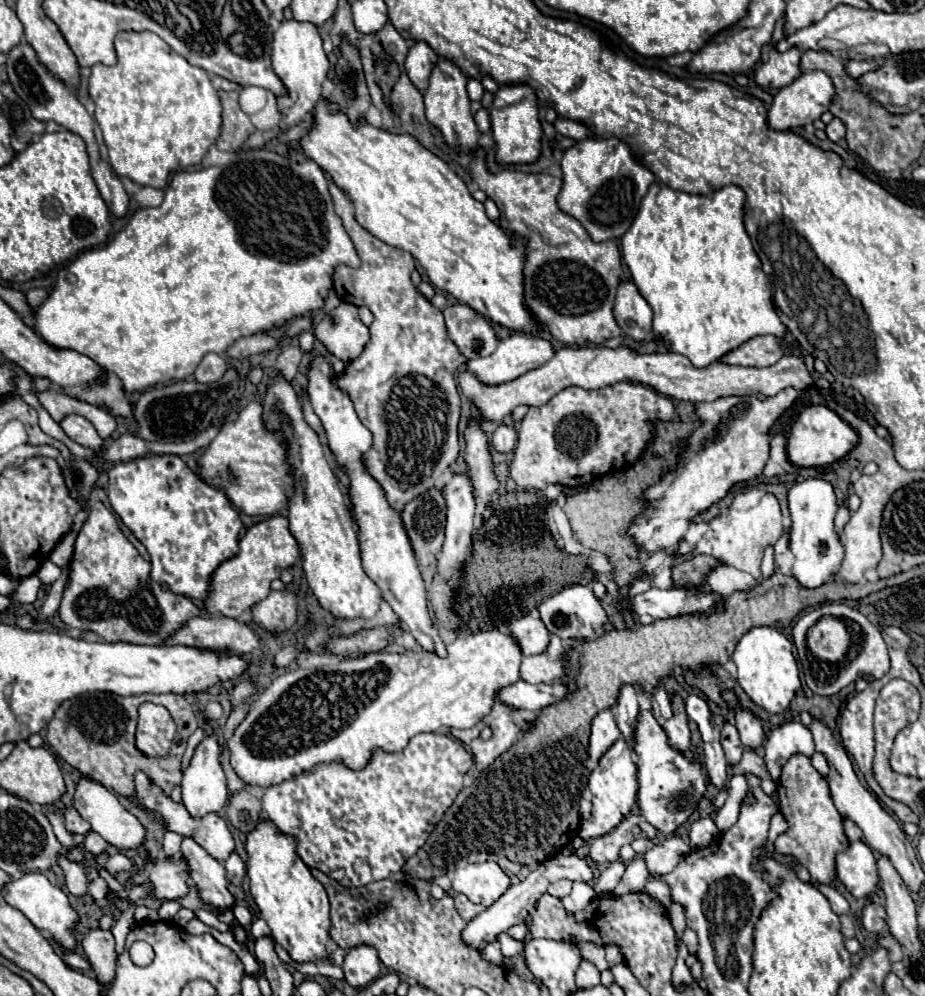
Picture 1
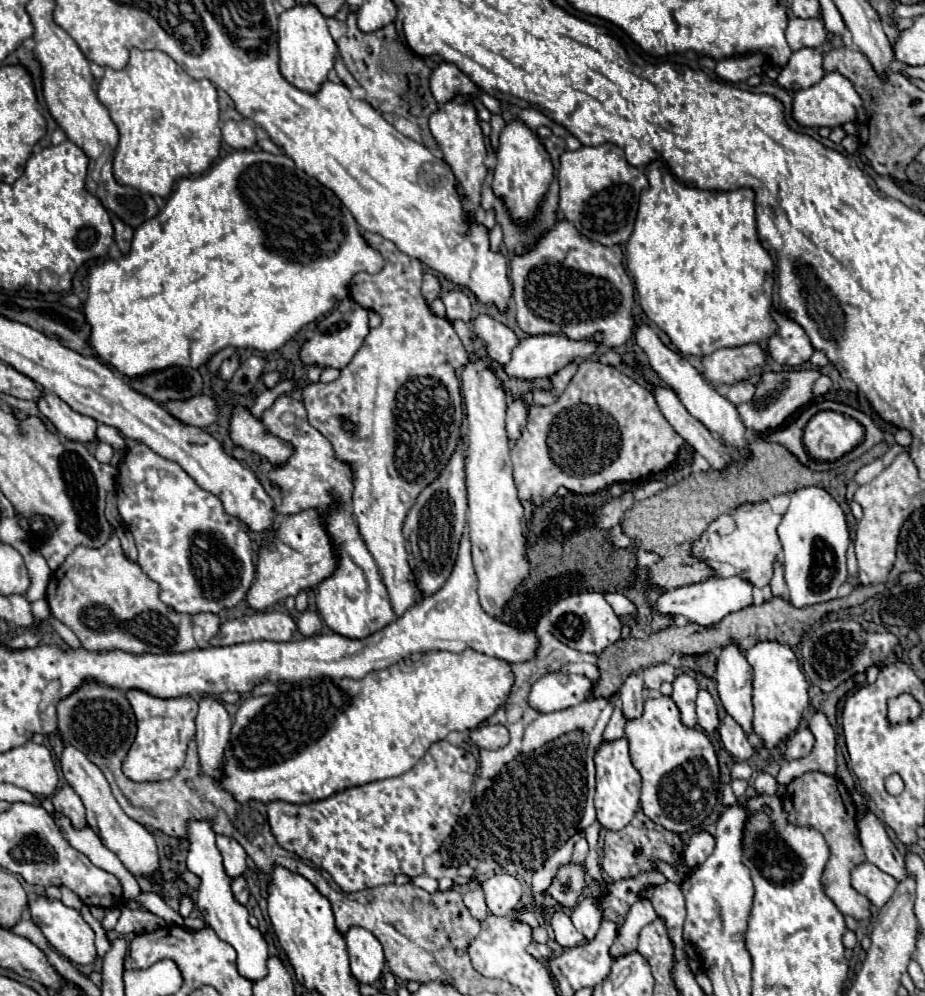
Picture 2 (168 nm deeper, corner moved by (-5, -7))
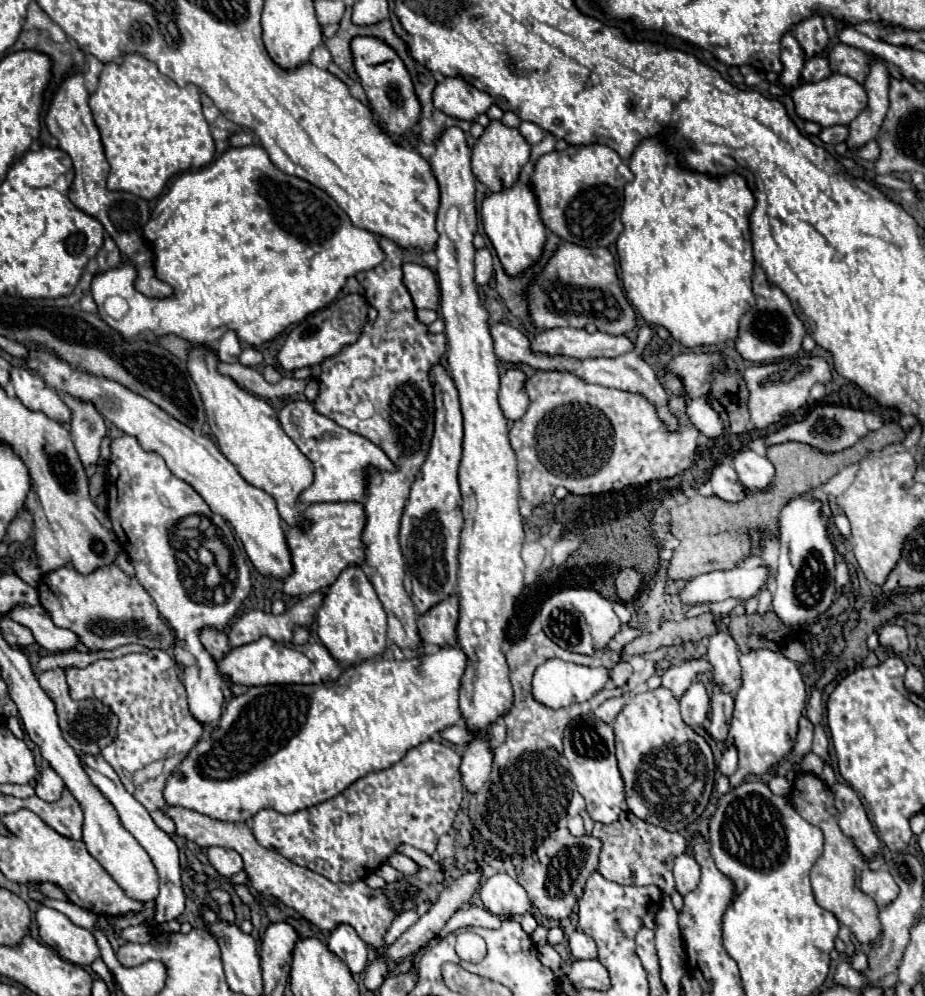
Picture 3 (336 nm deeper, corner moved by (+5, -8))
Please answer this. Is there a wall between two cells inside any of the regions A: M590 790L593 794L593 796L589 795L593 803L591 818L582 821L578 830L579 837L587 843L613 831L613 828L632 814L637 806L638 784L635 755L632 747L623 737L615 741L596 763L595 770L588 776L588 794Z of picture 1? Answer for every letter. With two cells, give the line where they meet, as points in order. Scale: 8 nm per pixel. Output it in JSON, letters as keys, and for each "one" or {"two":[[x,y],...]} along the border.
{"A":"one"}

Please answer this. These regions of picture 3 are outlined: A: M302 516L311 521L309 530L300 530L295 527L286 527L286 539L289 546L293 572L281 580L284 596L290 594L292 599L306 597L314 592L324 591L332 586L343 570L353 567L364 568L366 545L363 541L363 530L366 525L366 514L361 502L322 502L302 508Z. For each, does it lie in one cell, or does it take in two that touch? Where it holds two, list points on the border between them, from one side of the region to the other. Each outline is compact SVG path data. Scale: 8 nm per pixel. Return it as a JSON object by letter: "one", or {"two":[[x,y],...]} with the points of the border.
{"A":"one"}

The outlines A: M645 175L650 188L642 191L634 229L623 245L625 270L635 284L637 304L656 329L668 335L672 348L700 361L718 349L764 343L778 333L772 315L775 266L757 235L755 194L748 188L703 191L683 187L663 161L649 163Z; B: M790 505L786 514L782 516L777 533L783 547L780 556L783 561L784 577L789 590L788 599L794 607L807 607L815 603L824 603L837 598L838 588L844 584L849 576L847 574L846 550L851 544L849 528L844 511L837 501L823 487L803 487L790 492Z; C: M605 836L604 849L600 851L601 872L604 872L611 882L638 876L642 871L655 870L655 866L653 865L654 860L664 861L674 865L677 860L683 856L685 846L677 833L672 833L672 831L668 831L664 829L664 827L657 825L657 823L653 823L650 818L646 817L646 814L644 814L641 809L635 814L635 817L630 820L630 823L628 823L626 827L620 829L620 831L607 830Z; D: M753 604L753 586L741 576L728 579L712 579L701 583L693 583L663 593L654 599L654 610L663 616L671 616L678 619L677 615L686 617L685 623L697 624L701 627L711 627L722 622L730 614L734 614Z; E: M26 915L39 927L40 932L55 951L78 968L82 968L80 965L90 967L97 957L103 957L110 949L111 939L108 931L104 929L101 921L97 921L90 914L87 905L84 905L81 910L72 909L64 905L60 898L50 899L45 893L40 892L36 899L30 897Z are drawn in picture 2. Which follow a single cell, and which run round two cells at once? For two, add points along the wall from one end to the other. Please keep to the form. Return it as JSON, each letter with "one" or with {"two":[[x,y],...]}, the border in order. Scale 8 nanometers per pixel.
{"A":"one","B":"one","C":"one","D":"one","E":{"two":[[81,910],[80,913],[83,920],[93,932],[93,942],[97,956]]}}

